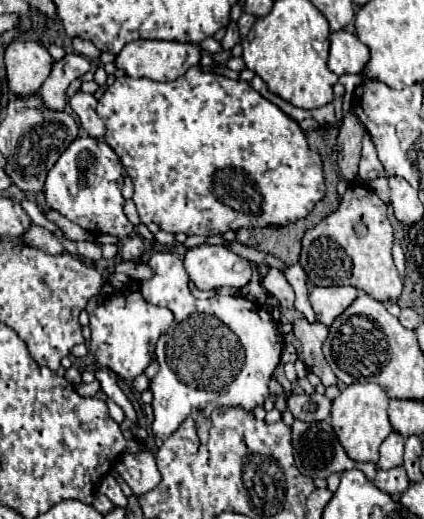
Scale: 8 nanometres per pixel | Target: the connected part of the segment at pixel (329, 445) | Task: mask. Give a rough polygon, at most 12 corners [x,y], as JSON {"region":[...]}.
{"region":[[327,421],[291,425],[295,465],[305,477],[359,469],[375,479],[373,463],[343,451]]}

